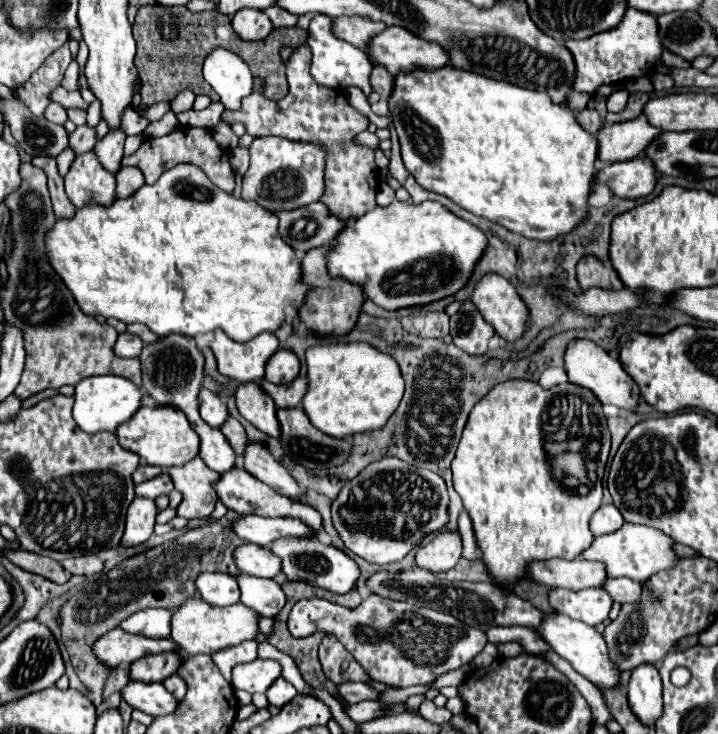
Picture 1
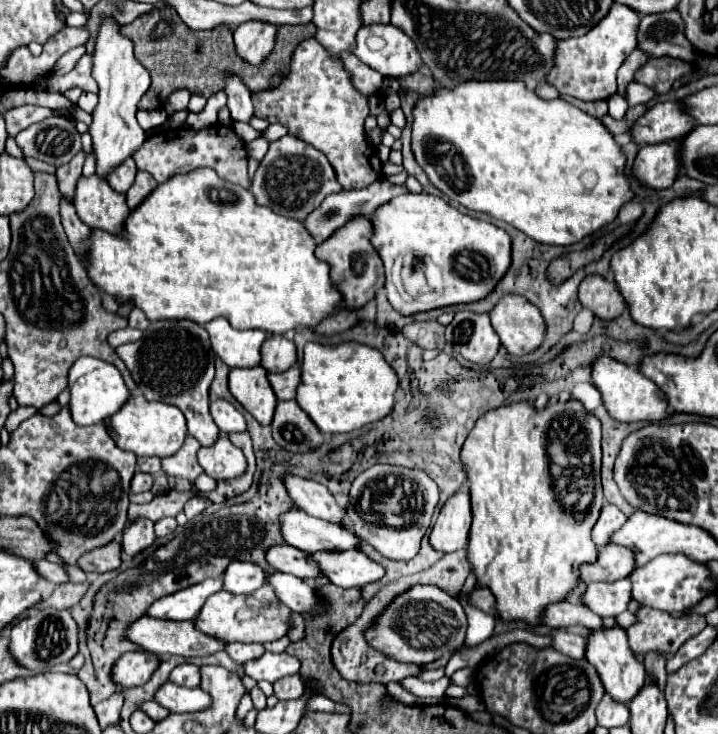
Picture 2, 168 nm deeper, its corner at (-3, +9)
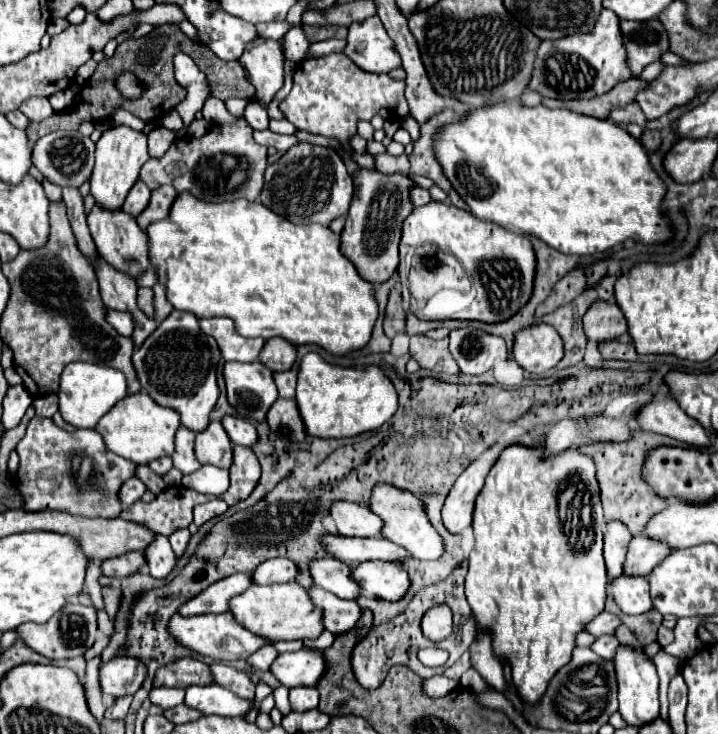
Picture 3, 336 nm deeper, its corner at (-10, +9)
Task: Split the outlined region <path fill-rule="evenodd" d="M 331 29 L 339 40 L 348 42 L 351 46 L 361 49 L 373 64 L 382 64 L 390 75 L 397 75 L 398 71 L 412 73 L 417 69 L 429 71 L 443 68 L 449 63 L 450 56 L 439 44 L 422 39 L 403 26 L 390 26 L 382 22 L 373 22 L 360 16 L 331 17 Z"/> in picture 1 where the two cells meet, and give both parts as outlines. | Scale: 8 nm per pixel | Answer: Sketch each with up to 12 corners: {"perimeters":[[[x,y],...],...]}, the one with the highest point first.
{"perimeters":[[[360,16],[331,17],[334,36],[369,55],[370,39],[387,28]],[[403,26],[370,39],[369,61],[390,75],[443,68],[439,44]]]}

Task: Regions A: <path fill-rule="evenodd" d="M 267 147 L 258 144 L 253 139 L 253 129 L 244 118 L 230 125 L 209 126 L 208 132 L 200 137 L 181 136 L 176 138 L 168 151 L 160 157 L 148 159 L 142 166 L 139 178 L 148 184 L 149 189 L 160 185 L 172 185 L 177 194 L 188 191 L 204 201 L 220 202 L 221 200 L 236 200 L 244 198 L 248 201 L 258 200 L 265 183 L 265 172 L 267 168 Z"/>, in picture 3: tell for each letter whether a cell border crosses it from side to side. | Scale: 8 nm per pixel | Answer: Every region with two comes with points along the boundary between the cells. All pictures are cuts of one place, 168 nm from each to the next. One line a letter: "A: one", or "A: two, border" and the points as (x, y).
A: one

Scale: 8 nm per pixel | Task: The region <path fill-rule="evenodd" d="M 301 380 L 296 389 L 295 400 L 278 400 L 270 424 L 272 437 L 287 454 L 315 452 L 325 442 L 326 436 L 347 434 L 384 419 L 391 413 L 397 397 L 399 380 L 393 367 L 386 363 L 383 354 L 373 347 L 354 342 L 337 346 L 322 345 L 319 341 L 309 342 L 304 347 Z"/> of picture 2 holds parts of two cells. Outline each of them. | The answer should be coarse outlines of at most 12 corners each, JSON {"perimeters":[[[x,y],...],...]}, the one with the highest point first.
{"perimeters":[[[354,342],[304,347],[295,402],[325,436],[391,413],[399,380]],[[278,400],[270,427],[287,454],[326,440],[295,400]]]}

